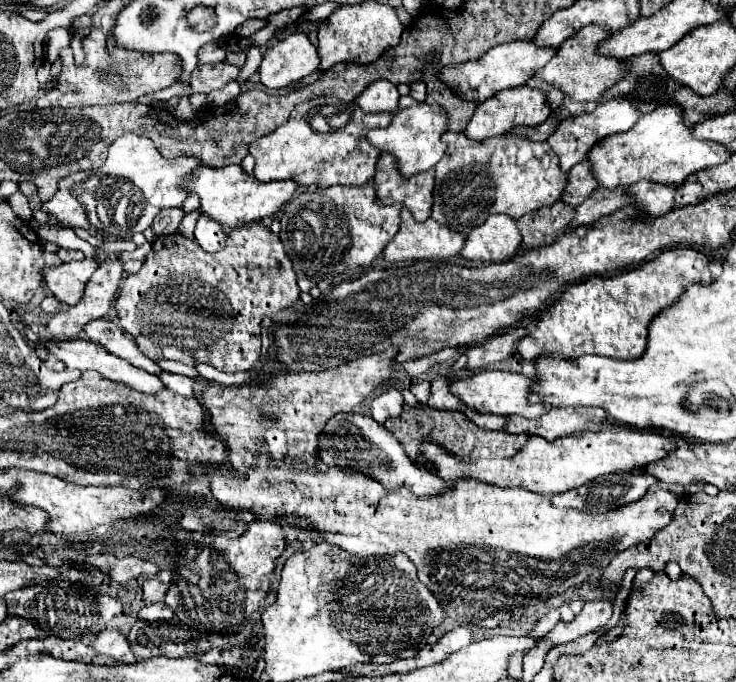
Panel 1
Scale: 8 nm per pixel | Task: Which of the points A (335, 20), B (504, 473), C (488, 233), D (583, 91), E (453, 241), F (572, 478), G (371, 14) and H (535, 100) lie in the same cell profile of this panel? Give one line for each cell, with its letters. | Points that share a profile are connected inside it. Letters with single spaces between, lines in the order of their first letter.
A G
B F
C
D
E
H

